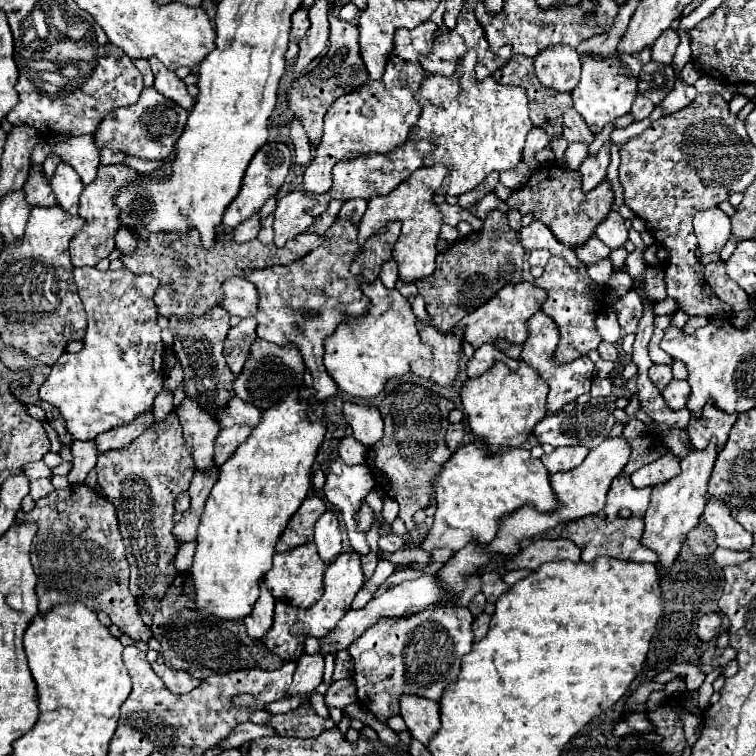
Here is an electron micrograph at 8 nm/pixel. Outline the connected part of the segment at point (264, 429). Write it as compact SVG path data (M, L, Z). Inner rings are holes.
M298 391L284 395L274 407L262 411L260 423L252 429L250 437L238 445L230 459L220 467L218 483L214 485L202 521L198 527L198 549L194 555L194 565L190 569L196 583L196 603L214 615L222 615L240 621L252 611L260 591L260 577L272 567L274 545L280 533L286 529L290 517L298 511L300 503L306 499L310 489L312 465L318 449L324 441L326 419L310 421L306 415L306 401L300 399Z

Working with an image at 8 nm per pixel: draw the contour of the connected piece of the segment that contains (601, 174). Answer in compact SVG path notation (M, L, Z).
M606 141L596 155L588 155L578 167L578 173L582 175L582 187L586 193L606 177L606 169L610 165L610 145L612 141Z

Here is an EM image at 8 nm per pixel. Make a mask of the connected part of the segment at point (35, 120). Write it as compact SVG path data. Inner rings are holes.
M120 51L120 65L100 65L102 71L92 71L92 79L84 81L84 85L78 85L76 99L50 99L44 95L32 95L22 93L20 105L14 105L10 115L6 117L12 125L34 125L40 129L40 133L94 133L100 125L102 117L110 113L112 109L136 103L144 85L142 75L136 69L136 65L128 59L124 51Z

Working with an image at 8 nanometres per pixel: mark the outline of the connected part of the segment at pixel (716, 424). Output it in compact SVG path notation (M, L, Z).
M706 405L700 421L692 417L688 423L686 431L690 435L690 443L694 445L694 449L706 449L708 443L716 439L716 447L720 451L728 441L728 433L736 423L736 417L736 413L720 413L720 409L712 409L712 405Z

